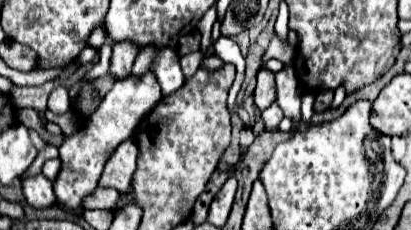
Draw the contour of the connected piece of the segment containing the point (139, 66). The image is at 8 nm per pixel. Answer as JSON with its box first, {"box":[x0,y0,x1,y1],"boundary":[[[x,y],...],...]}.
{"box":[131,47,157,77],"boundary":[[[145,47],[145,49],[142,49],[142,51],[139,52],[139,55],[137,55],[137,59],[135,59],[133,71],[131,71],[131,73],[133,73],[135,77],[144,75],[149,70],[149,67],[155,58],[155,53],[157,53],[155,47]]]}

